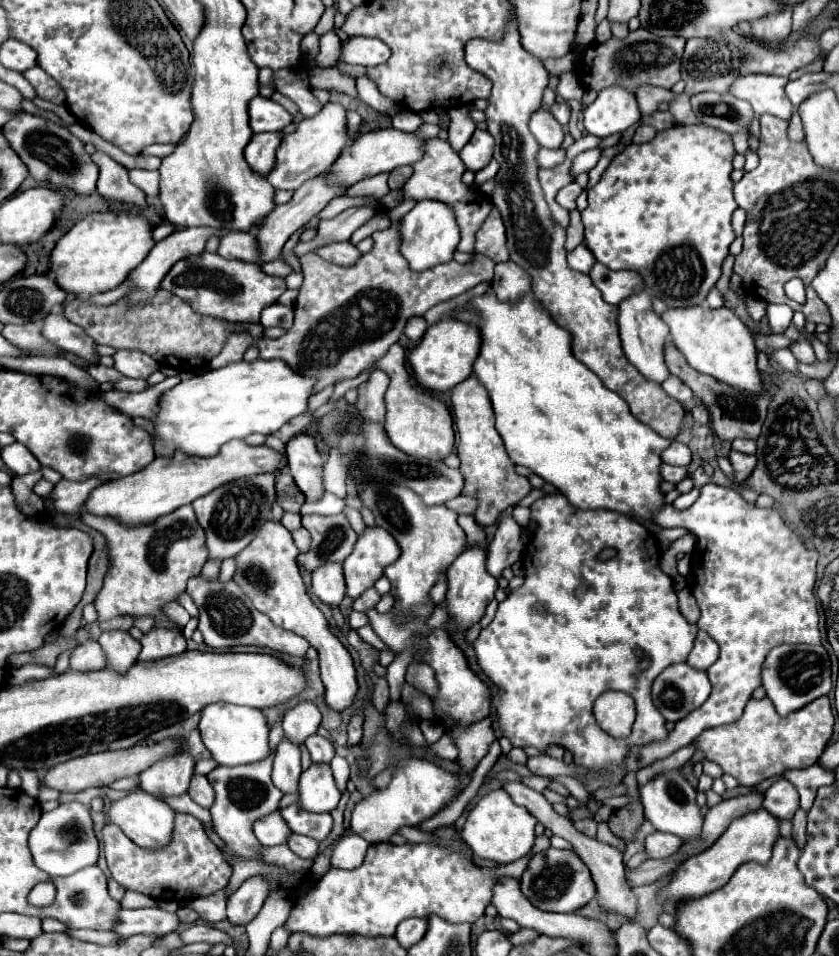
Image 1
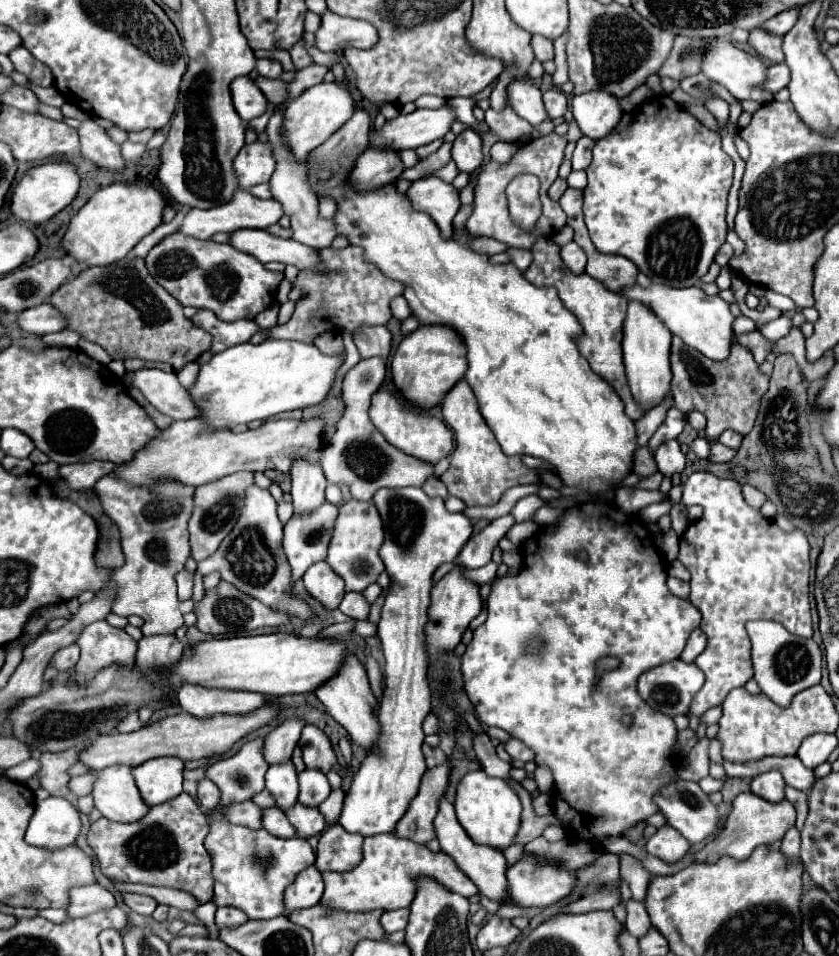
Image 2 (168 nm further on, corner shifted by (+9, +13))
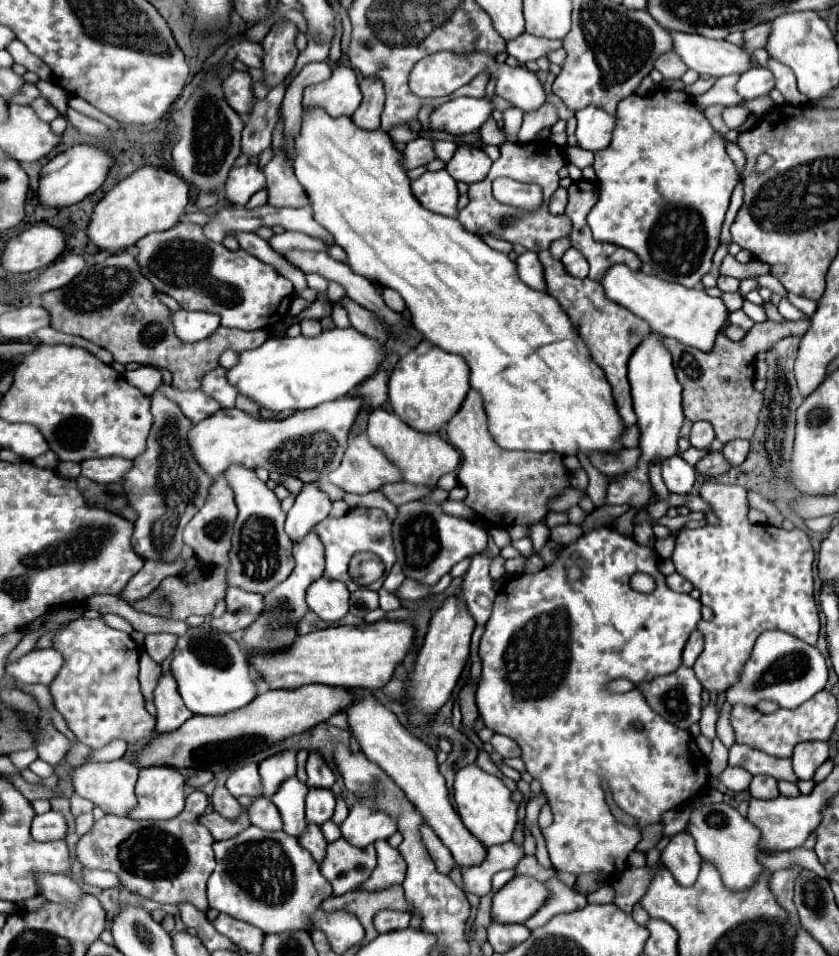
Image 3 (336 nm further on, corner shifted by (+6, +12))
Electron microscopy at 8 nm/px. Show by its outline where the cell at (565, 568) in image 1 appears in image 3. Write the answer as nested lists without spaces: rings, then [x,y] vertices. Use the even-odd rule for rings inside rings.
[[[596,527],[588,533],[584,533],[578,541],[562,547],[556,555],[556,559],[546,565],[542,571],[534,573],[534,575],[522,575],[520,579],[510,579],[504,589],[496,595],[494,599],[494,609],[492,615],[486,623],[486,631],[480,639],[480,647],[478,647],[478,657],[482,661],[482,679],[478,683],[478,691],[476,691],[476,705],[478,705],[478,713],[484,719],[484,725],[488,729],[492,729],[494,733],[506,735],[510,739],[514,739],[516,743],[520,743],[522,747],[522,761],[526,763],[526,771],[534,777],[540,779],[542,789],[546,793],[548,805],[552,809],[554,815],[554,823],[542,831],[544,839],[546,839],[546,847],[548,847],[548,855],[554,867],[558,867],[560,871],[568,871],[568,873],[592,873],[592,871],[602,871],[610,877],[616,877],[618,873],[622,873],[626,869],[626,857],[628,853],[636,847],[636,843],[640,841],[640,829],[650,825],[650,823],[658,823],[660,815],[668,809],[676,809],[680,805],[686,805],[692,797],[700,795],[706,791],[708,787],[708,769],[706,769],[706,757],[704,753],[698,749],[694,737],[680,727],[674,727],[672,723],[666,723],[666,719],[662,719],[660,715],[654,715],[654,711],[650,711],[646,699],[642,699],[642,693],[638,689],[632,689],[628,693],[608,693],[606,691],[606,683],[612,679],[628,679],[634,685],[642,683],[642,679],[654,679],[654,675],[666,675],[670,671],[676,671],[682,665],[682,651],[686,645],[686,639],[690,637],[692,631],[696,631],[698,621],[702,619],[700,615],[700,601],[692,599],[690,595],[682,595],[682,593],[674,593],[670,587],[666,587],[664,575],[658,571],[658,555],[654,549],[636,543],[632,537],[626,537],[622,533],[618,533],[614,527]],[[578,553],[580,559],[572,561],[570,555]],[[570,567],[578,567],[582,571],[582,577],[578,581],[570,581],[568,579],[568,569]],[[634,573],[648,573],[654,577],[656,581],[656,589],[652,593],[638,593],[632,591],[630,587],[630,577]],[[640,721],[644,727],[642,731],[634,731],[630,727],[630,723]],[[604,781],[604,785],[602,785]],[[608,789],[608,791],[604,791]]]

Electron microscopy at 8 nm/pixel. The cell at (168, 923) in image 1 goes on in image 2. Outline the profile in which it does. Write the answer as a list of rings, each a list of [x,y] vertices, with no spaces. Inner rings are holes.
[[[91,884],[91,886],[71,888],[69,906],[65,910],[67,910],[69,918],[81,918],[81,916],[97,912],[101,908],[113,908],[113,906],[115,906],[113,894],[99,884]]]

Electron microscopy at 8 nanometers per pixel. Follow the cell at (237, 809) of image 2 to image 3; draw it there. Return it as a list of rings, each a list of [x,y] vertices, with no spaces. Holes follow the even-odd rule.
[[[246,809],[236,819],[224,819],[216,811],[212,811],[210,815],[202,815],[200,819],[202,819],[202,825],[206,825],[210,829],[210,833],[214,835],[216,841],[230,839],[230,837],[238,835],[240,831],[244,831],[246,827],[250,827],[250,819],[248,819],[248,811]]]

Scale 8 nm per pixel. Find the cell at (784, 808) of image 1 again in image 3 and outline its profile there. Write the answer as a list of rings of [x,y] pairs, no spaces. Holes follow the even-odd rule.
[[[768,775],[754,777],[748,789],[750,789],[752,797],[758,797],[758,799],[774,799],[780,795],[778,781],[774,777],[768,777]]]

